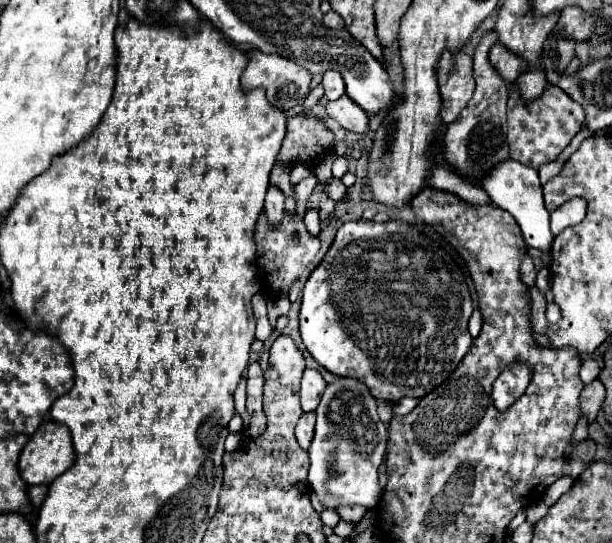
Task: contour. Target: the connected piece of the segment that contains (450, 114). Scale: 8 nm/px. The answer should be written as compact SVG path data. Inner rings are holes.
M444 52L438 62L440 96L444 102L444 120L450 124L466 108L472 98L474 78L472 78L472 58L464 52L448 54Z

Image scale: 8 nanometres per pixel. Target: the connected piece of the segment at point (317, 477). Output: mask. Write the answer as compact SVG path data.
M334 378L316 408L316 416L316 432L308 450L308 484L316 492L320 504L326 510L338 510L340 506L378 506L382 496L378 466L386 452L388 434L386 424L376 414L376 400L372 394L362 382Z

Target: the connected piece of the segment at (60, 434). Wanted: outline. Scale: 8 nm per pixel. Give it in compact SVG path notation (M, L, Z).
M46 422L26 442L18 470L28 486L48 486L74 462L74 446L66 426Z

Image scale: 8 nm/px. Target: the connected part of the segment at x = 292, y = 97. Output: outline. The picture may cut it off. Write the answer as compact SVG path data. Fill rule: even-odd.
M250 50L246 52L248 56L248 66L242 74L242 88L248 92L248 90L254 90L254 88L264 88L266 90L266 98L270 100L270 104L274 108L280 108L284 112L288 110L298 110L304 102L304 98L308 96L310 92L310 74L308 70L304 70L302 66L296 66L294 62L288 62L286 58L280 58L280 56L272 56L272 54L264 54L264 52L258 52L258 50Z

